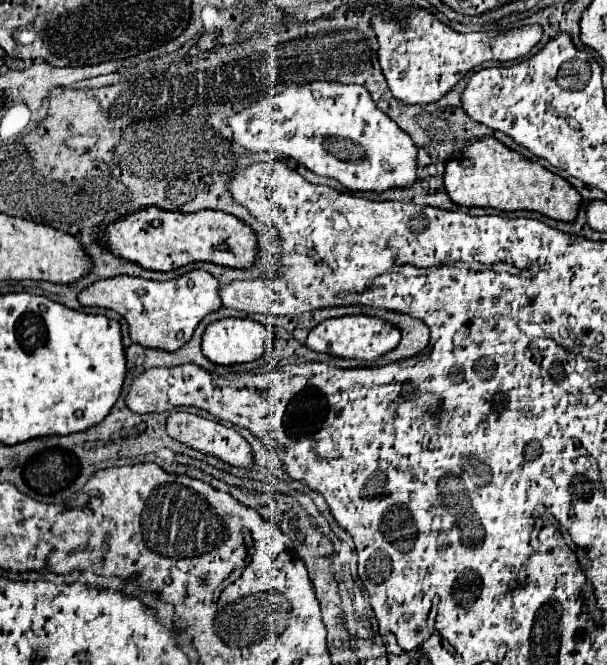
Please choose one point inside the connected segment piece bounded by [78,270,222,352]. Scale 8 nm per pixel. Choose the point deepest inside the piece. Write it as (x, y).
(165, 318)

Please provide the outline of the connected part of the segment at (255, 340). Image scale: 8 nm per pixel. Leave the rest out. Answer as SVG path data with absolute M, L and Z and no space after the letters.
M224 318L206 328L202 338L202 352L214 364L232 366L232 364L244 364L264 358L268 354L270 342L272 342L272 332L268 326L248 318Z

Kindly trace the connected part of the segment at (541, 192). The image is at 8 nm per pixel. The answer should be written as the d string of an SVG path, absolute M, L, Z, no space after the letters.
M494 138L468 142L462 156L446 164L444 186L450 198L460 206L498 208L506 212L530 210L562 222L574 222L584 202L578 190L568 180L552 174L538 162L532 162L522 154L506 148Z

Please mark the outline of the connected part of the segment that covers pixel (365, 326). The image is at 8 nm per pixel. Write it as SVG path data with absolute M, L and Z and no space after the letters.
M342 316L342 318L330 318L320 322L306 340L306 346L314 352L326 352L330 356L338 358L356 358L374 362L382 358L386 352L394 350L400 344L400 330L380 318L372 316Z

